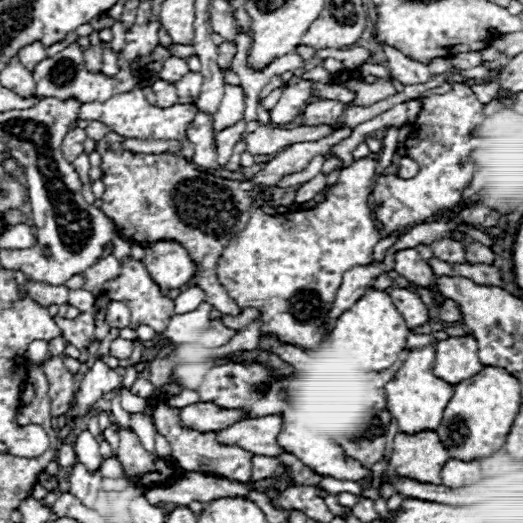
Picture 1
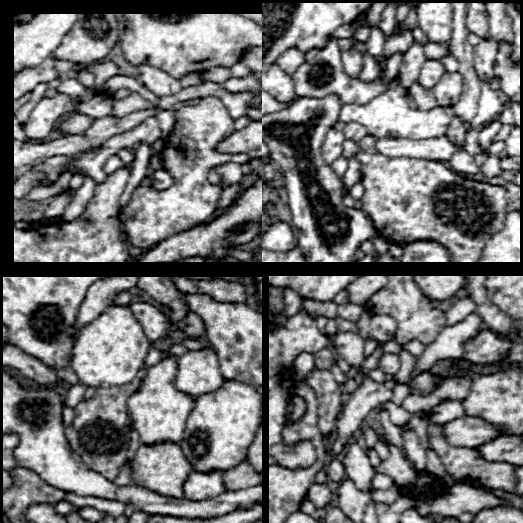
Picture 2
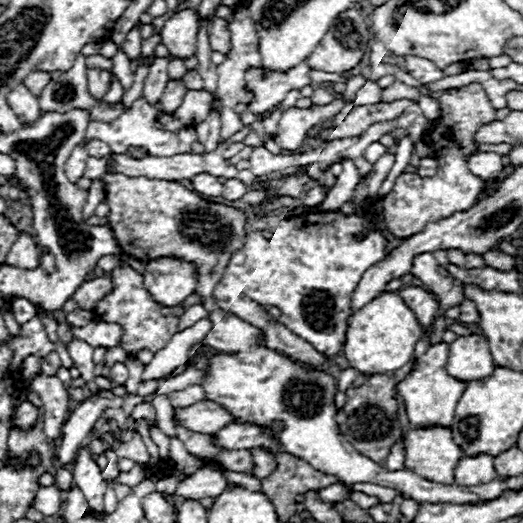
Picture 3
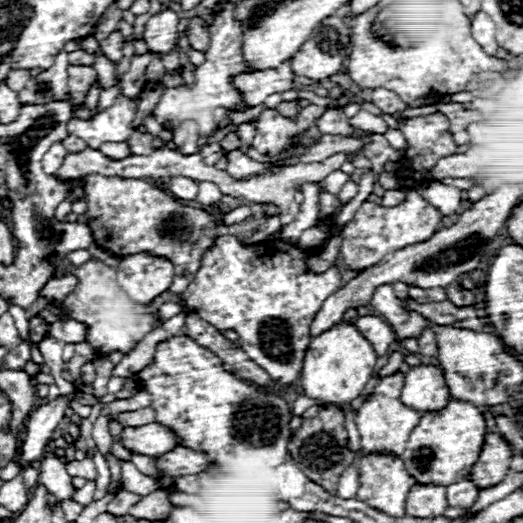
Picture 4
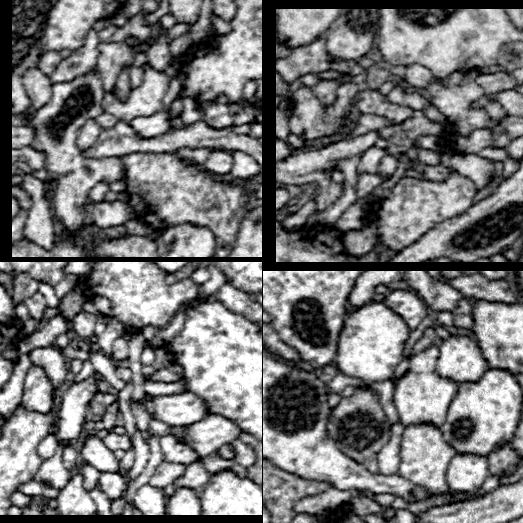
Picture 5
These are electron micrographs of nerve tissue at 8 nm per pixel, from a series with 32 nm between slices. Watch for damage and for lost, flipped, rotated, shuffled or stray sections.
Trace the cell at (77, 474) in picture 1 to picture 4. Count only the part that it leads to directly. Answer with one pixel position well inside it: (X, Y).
(35, 522)

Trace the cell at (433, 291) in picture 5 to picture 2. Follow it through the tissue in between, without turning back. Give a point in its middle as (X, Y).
(164, 291)

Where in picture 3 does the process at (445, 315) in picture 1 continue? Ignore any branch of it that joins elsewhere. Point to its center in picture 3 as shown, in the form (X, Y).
(468, 310)

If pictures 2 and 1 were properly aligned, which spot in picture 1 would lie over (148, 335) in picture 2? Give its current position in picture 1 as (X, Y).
(407, 320)

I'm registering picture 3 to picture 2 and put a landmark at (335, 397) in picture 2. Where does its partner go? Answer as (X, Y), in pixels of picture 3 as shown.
(63, 403)

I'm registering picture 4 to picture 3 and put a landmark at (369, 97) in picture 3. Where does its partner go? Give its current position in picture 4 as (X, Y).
(333, 126)

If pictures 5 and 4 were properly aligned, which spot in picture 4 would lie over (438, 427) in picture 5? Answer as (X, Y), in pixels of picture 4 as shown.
(400, 452)

